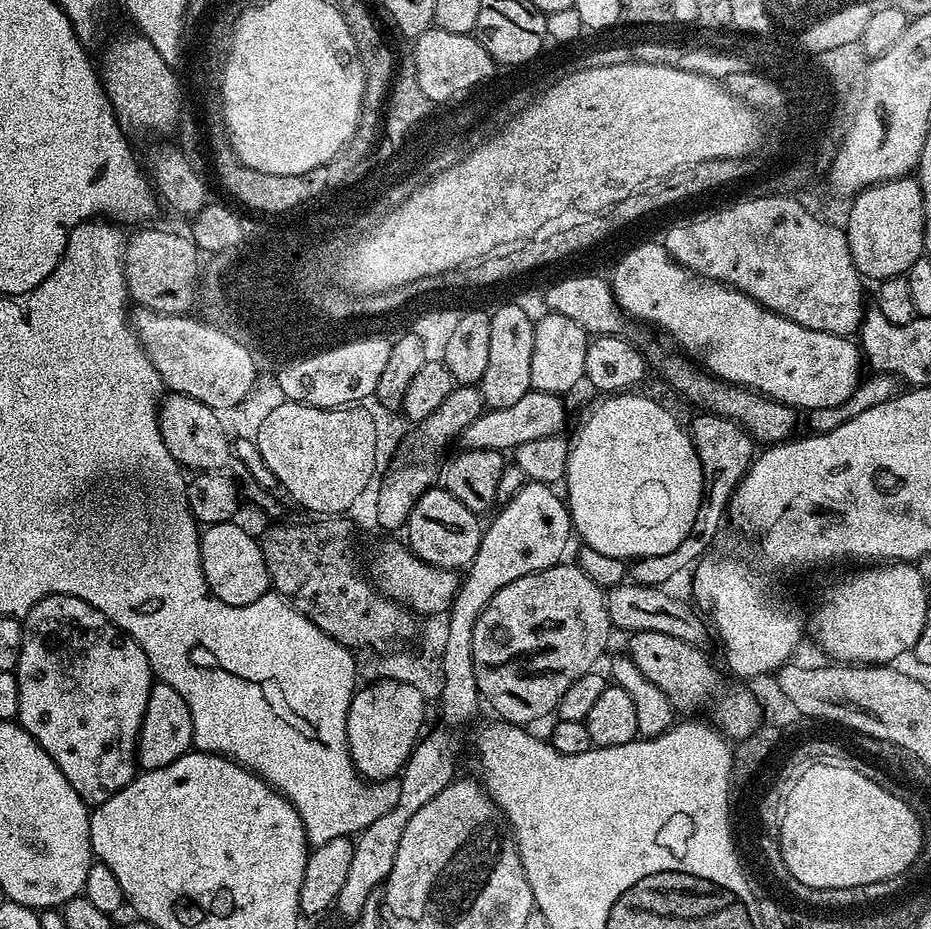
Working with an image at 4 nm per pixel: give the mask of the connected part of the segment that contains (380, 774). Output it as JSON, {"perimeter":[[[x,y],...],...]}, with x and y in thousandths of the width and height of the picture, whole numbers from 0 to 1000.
{"perimeter":[[[412,730],[393,740],[390,737],[379,746],[373,764],[374,809],[382,830],[392,841],[417,842],[430,835],[439,812],[450,798],[456,771],[454,745],[434,732]]]}

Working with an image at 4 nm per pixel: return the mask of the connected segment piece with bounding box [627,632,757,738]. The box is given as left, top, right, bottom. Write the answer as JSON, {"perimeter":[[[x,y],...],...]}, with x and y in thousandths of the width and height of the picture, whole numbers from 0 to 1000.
{"perimeter":[[[680,680],[676,689],[679,690],[673,701],[679,712],[690,726],[694,726],[694,730],[698,730],[698,734],[702,734],[702,738],[707,738],[707,743],[711,743],[711,747],[715,747],[727,767],[752,769],[755,762],[762,762],[765,765],[764,778],[783,794],[799,791],[808,784],[813,773],[812,756],[808,753],[809,742],[802,735],[787,734],[772,718],[769,720],[760,712],[755,696],[706,680]]]}

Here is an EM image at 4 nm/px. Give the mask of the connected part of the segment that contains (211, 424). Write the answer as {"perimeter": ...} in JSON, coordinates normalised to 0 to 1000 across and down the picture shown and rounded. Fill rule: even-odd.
{"perimeter":[[[190,422],[177,425],[171,437],[172,466],[178,476],[178,484],[188,493],[189,498],[199,505],[211,504],[212,509],[241,508],[250,503],[250,475],[241,466],[237,445],[231,439],[213,433],[213,428],[197,426]]]}

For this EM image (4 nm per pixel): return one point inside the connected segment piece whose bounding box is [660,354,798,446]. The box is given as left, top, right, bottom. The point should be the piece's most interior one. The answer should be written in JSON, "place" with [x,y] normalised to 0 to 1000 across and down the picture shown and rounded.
{"place":[822,451]}

